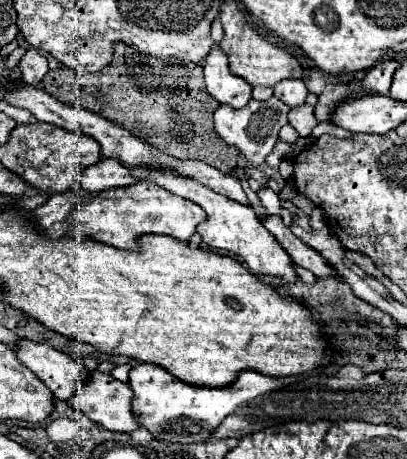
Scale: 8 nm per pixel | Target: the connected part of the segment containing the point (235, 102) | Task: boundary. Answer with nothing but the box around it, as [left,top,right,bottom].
[203,46,251,108]

